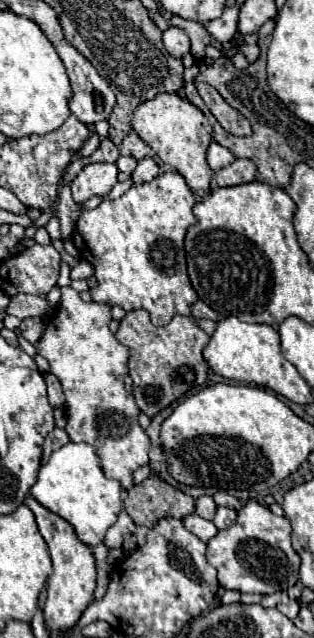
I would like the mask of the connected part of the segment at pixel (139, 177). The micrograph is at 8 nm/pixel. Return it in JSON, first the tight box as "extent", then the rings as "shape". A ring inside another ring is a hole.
{"extent":[131,157,159,183],"shape":[[[143,157],[131,177],[133,177],[133,183],[145,183],[155,179],[157,175],[159,175],[159,163],[153,157]]]}

